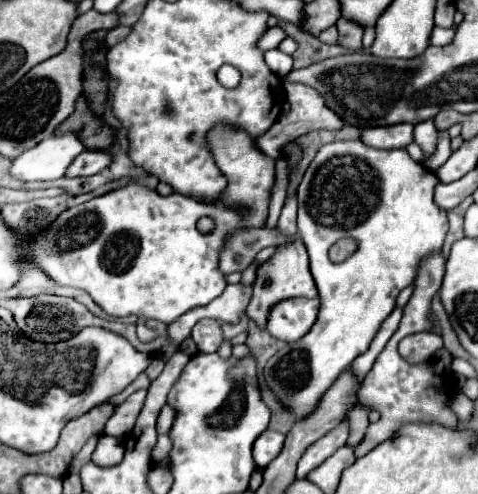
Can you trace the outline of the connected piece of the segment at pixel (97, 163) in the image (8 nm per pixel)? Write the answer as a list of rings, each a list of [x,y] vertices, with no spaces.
[[[83,151],[75,163],[67,169],[67,177],[87,177],[103,171],[111,165],[111,153],[109,151]]]

